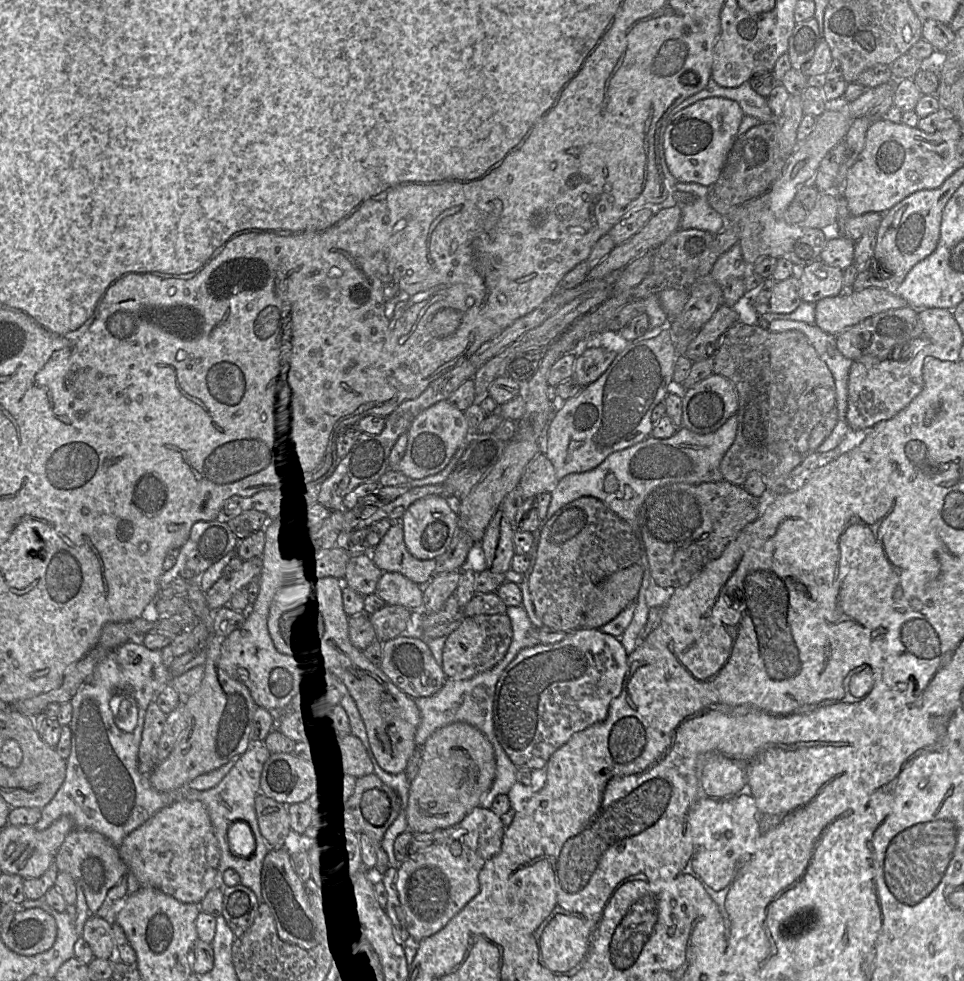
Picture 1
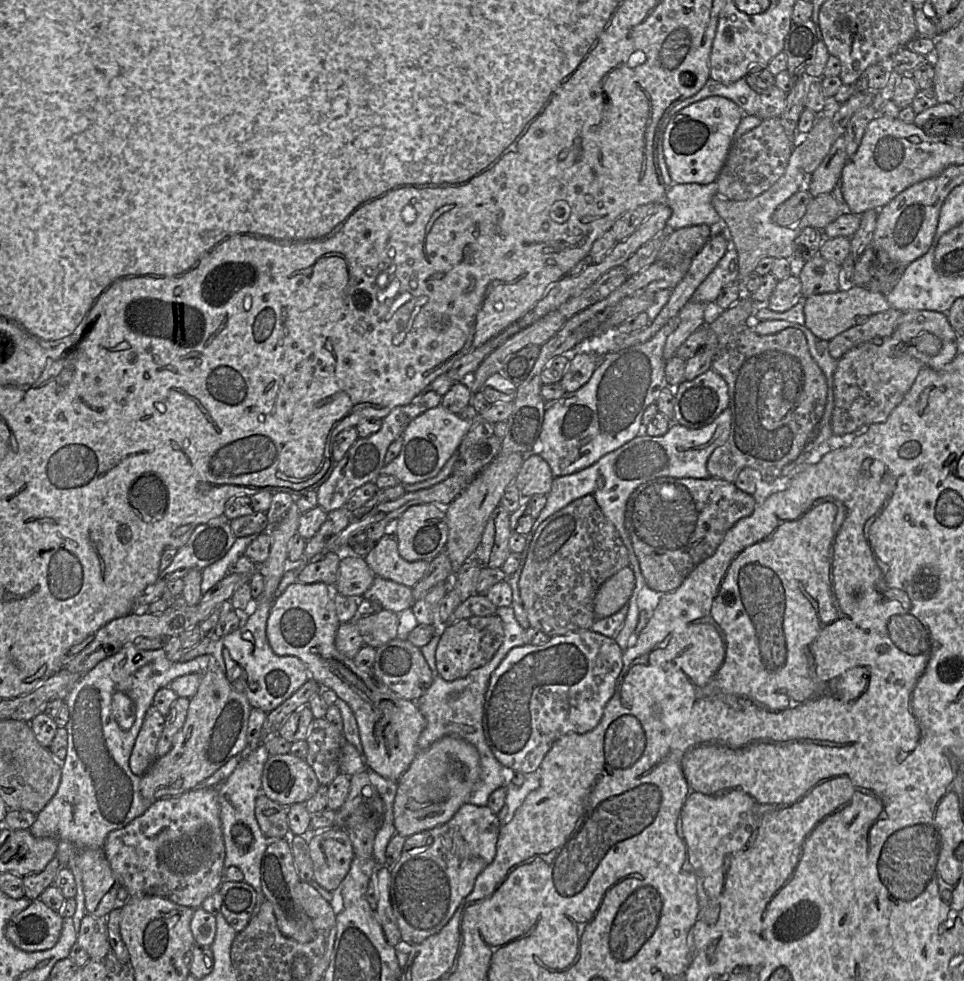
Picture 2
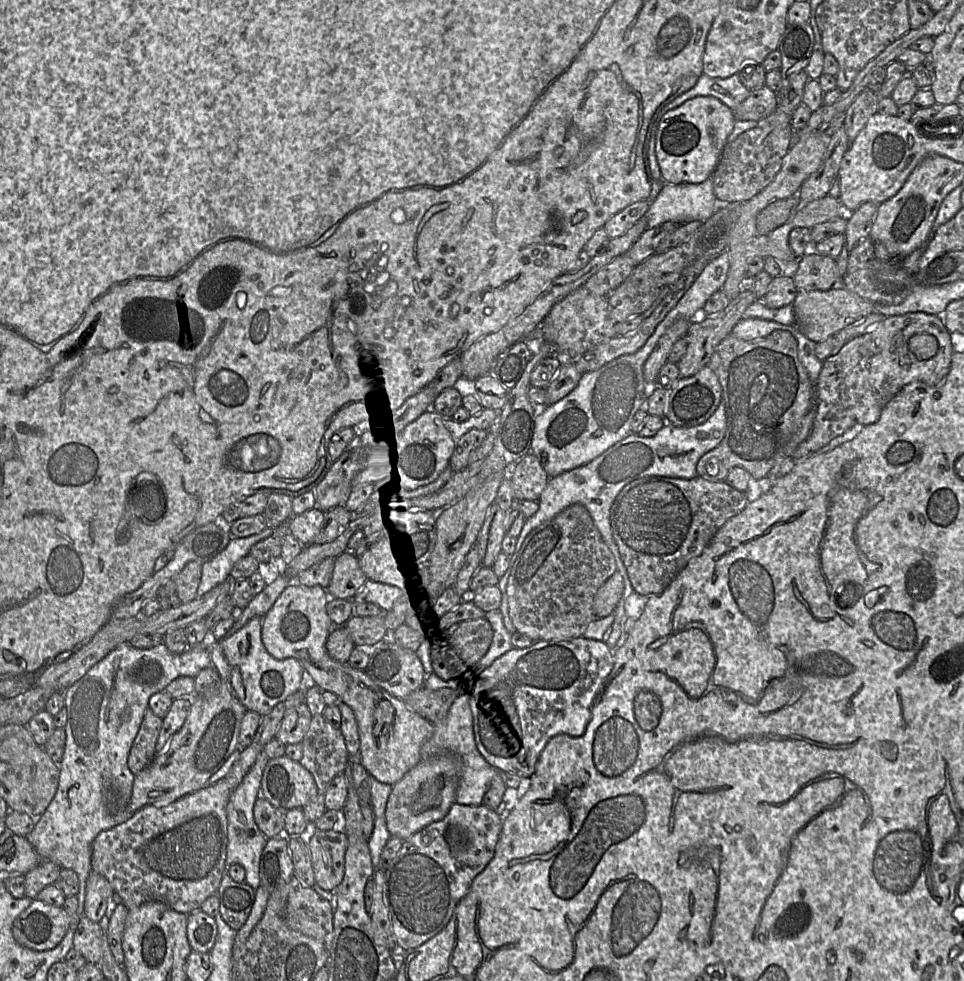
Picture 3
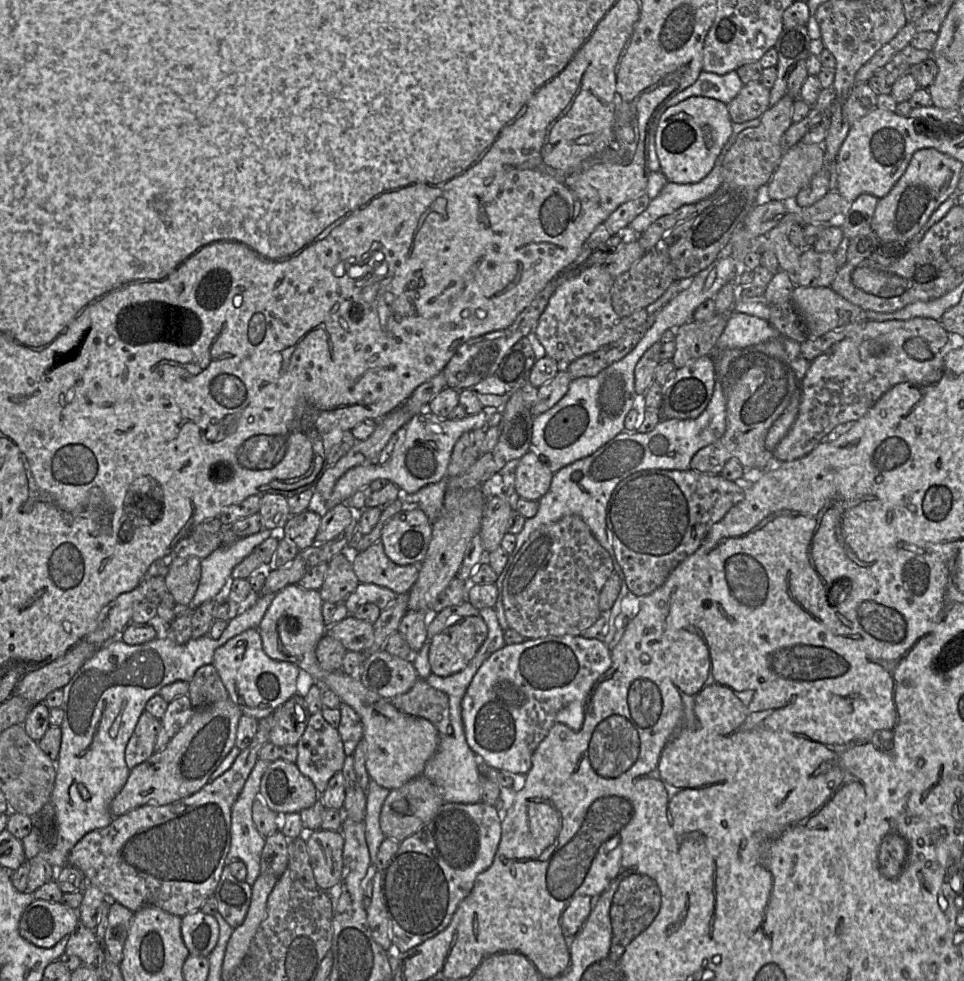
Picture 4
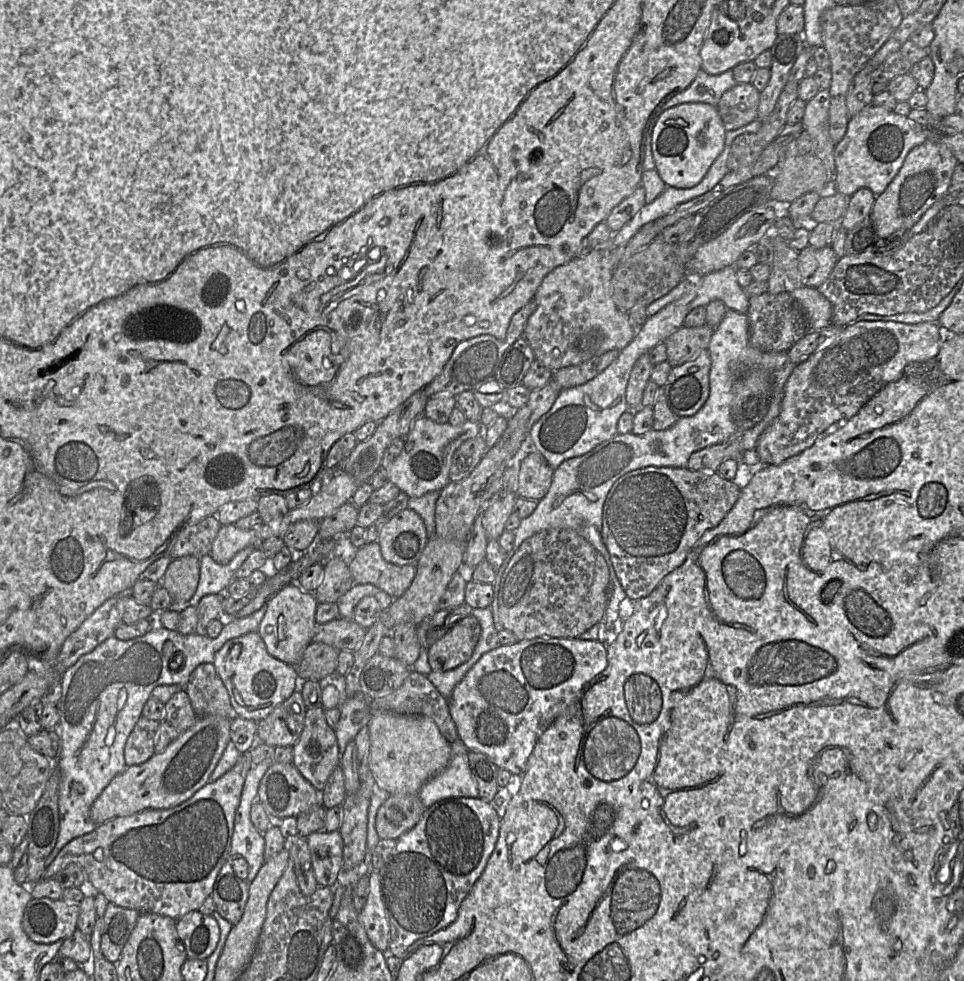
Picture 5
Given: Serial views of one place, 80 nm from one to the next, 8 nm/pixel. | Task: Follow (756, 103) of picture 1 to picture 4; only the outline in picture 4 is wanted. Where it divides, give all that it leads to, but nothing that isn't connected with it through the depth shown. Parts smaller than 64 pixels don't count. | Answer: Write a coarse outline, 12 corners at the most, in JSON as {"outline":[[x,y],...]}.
{"outline":[[703,70],[691,86],[662,105],[666,109],[692,96],[728,104],[744,83],[737,71]]}

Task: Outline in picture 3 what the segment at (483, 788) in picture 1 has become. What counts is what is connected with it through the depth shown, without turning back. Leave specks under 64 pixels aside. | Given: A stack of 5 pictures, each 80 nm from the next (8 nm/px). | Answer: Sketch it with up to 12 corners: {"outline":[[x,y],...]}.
{"outline":[[421,759],[392,786],[385,818],[407,840],[456,803],[462,762]]}

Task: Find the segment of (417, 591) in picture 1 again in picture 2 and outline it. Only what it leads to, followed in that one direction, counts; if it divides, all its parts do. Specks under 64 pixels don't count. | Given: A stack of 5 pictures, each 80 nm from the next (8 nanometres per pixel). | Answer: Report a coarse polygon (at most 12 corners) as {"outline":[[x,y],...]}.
{"outline":[[378,576],[362,598],[395,613],[412,608],[412,588]]}

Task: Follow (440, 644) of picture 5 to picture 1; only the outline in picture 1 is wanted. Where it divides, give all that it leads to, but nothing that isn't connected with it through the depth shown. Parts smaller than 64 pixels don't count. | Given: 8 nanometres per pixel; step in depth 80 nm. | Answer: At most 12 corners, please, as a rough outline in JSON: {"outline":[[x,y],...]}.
{"outline":[[505,614],[463,617],[442,669],[469,679],[497,665],[513,636]]}

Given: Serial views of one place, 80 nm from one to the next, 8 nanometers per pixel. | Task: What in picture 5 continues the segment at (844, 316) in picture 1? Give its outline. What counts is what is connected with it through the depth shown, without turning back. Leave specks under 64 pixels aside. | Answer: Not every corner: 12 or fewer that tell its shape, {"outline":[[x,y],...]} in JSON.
{"outline":[[801,285],[792,295],[810,330],[832,324],[832,305],[817,288]]}

